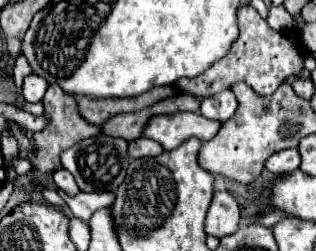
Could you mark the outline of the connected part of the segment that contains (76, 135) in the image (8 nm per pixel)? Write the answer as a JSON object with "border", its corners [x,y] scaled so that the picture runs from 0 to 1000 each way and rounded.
{"border":[[[158,335],[139,390],[136,418],[146,422],[146,454],[158,462],[158,486],[139,518],[108,534],[108,614],[101,614],[101,661],[120,685],[171,685],[190,661],[190,606],[234,582],[241,566],[266,558],[266,550],[291,550],[304,534],[316,534],[316,502],[291,502],[278,494],[266,470],[253,470],[247,430],[241,430],[241,398],[228,398],[222,382],[203,375],[203,359],[177,335]]]}

